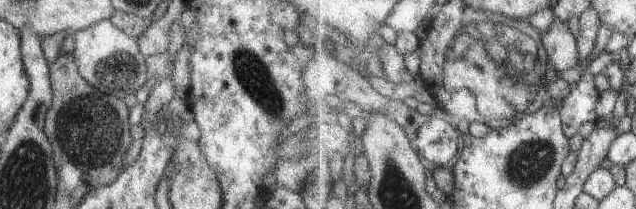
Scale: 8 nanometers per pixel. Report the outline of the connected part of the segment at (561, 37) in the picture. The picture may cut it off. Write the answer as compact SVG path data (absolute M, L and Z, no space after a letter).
M557 16L550 30L544 33L544 43L547 60L559 73L580 64L579 37Z

